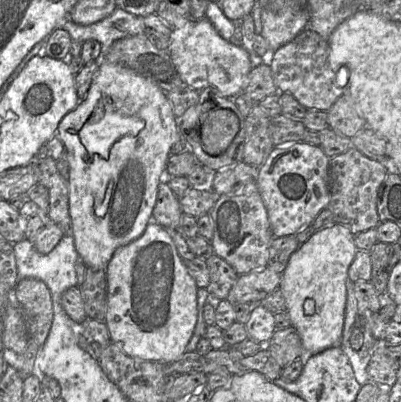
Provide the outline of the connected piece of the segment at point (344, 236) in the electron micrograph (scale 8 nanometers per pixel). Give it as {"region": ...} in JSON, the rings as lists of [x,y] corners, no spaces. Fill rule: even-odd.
{"region":[[[334,223],[317,230],[289,258],[281,276],[279,289],[285,297],[286,312],[291,320],[291,326],[297,330],[306,355],[317,354],[328,348],[339,347],[341,344],[347,302],[348,270],[357,251],[355,235],[344,225]],[[306,299],[315,302],[315,311],[311,315],[304,313],[303,306]]]}

